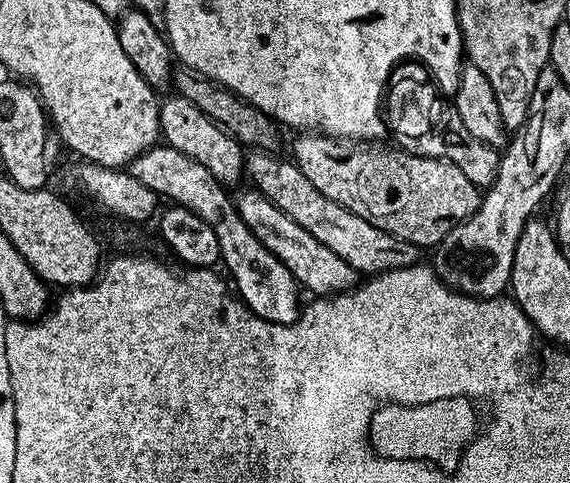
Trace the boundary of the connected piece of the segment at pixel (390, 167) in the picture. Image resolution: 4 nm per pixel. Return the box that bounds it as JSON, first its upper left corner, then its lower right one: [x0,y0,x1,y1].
[292,133,483,249]

